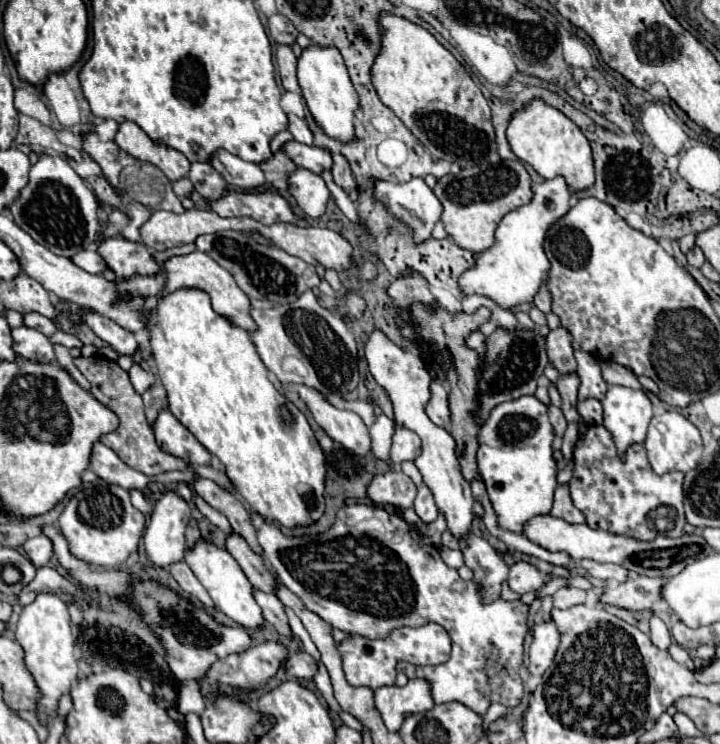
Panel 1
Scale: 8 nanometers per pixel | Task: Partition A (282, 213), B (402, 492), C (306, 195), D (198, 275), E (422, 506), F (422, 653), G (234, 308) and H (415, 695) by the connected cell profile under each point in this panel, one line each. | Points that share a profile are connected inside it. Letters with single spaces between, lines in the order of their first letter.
A
B
C
D G
E
F
H

